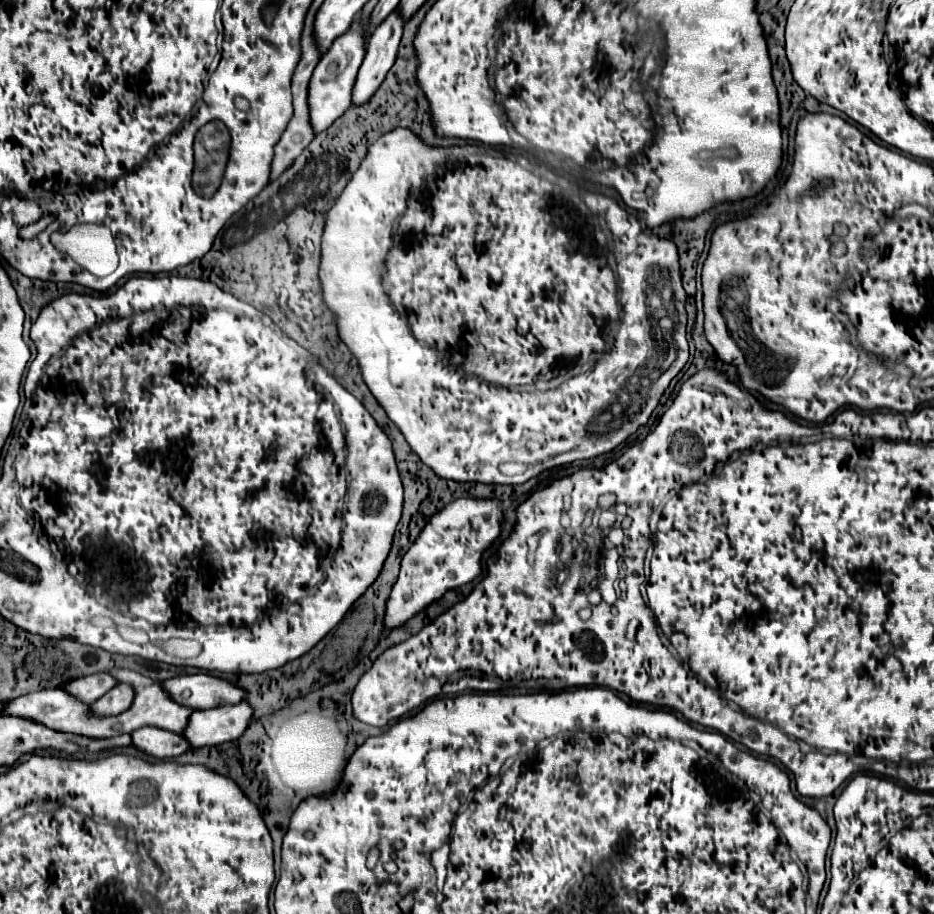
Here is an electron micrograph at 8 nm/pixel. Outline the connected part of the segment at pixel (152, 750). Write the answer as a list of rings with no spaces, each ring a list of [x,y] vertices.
[[[144,726],[136,732],[132,732],[132,746],[138,748],[140,752],[160,758],[160,760],[174,758],[174,756],[180,756],[182,752],[190,750],[190,744],[184,740],[182,734],[166,732],[166,730],[152,728],[152,726]]]

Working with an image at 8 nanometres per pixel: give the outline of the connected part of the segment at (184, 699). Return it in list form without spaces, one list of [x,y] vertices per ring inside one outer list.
[[[204,672],[192,676],[176,676],[164,680],[160,686],[166,690],[166,694],[170,694],[174,702],[192,710],[238,704],[244,698],[244,690]]]

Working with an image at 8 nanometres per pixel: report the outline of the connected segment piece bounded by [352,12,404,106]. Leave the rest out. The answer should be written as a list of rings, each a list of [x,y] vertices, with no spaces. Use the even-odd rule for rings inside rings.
[[[392,12],[372,32],[372,38],[366,48],[366,60],[358,70],[358,82],[352,90],[352,106],[366,104],[374,96],[374,90],[378,90],[378,86],[384,82],[390,66],[396,60],[398,44],[402,38],[402,24],[402,18]]]

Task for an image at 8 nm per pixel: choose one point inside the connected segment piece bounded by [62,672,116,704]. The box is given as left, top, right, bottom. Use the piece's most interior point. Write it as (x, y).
(88, 689)

